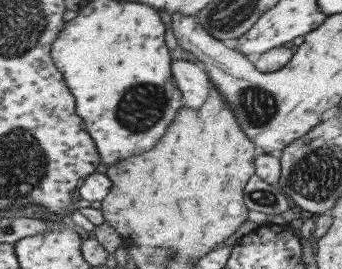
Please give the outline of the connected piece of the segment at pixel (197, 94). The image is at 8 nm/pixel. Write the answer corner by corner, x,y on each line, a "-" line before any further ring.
171,60
171,72
182,92
183,105
199,108
210,91
210,79
203,67
186,60

